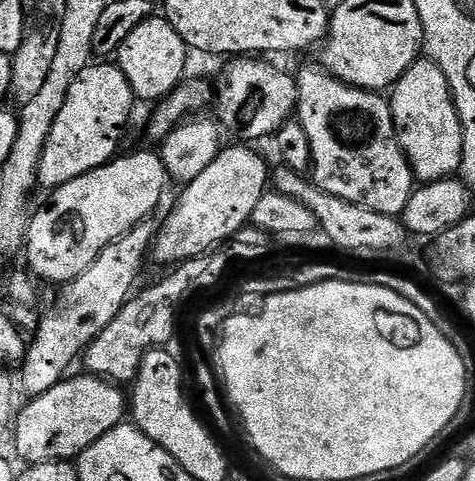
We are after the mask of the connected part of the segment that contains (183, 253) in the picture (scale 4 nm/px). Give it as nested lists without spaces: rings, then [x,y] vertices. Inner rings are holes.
[[[233,144],[237,146],[233,146],[229,148],[229,146],[224,147],[220,153],[217,154],[214,161],[211,162],[207,166],[206,171],[202,173],[202,175],[197,176],[195,180],[186,183],[184,185],[184,190],[181,196],[177,200],[177,204],[174,206],[173,210],[170,212],[169,216],[166,218],[165,222],[162,221],[162,224],[158,227],[157,239],[153,241],[153,248],[151,251],[152,261],[157,261],[161,264],[167,264],[166,266],[178,266],[183,262],[187,262],[193,258],[197,258],[201,254],[210,253],[215,247],[222,245],[223,242],[229,239],[231,236],[235,235],[245,224],[252,219],[253,212],[255,210],[255,206],[259,204],[259,200],[262,199],[262,196],[268,191],[269,186],[267,186],[267,180],[271,178],[271,172],[269,174],[267,170],[267,164],[264,158],[257,154],[252,147],[243,145],[243,144]]]

